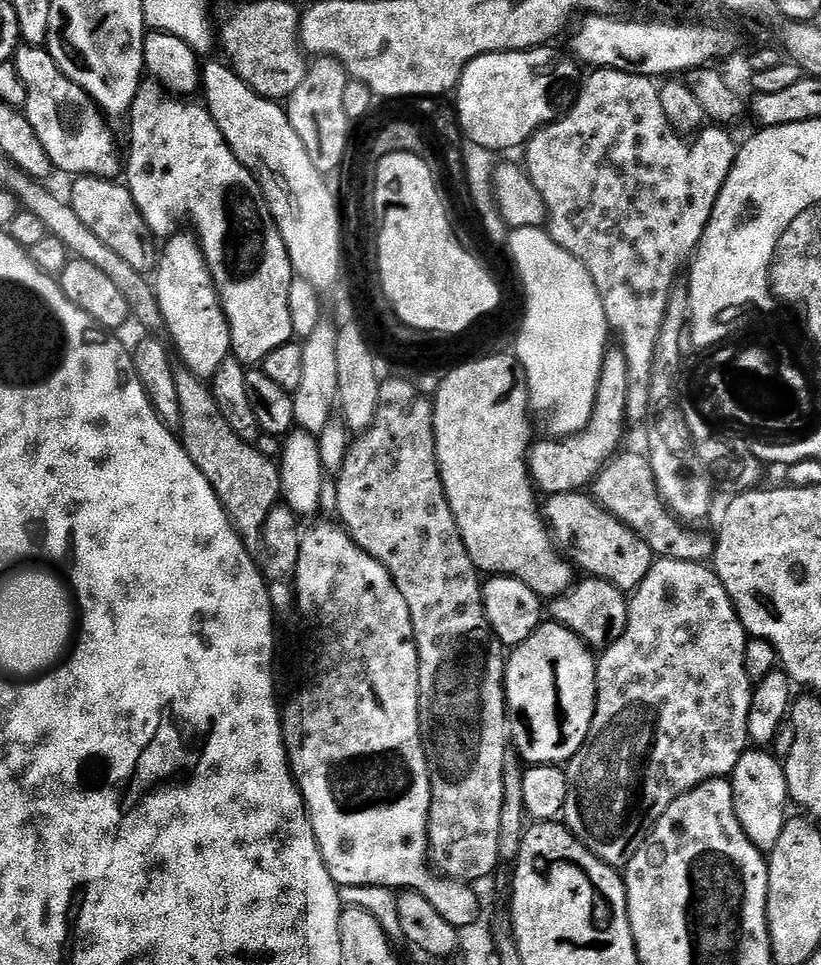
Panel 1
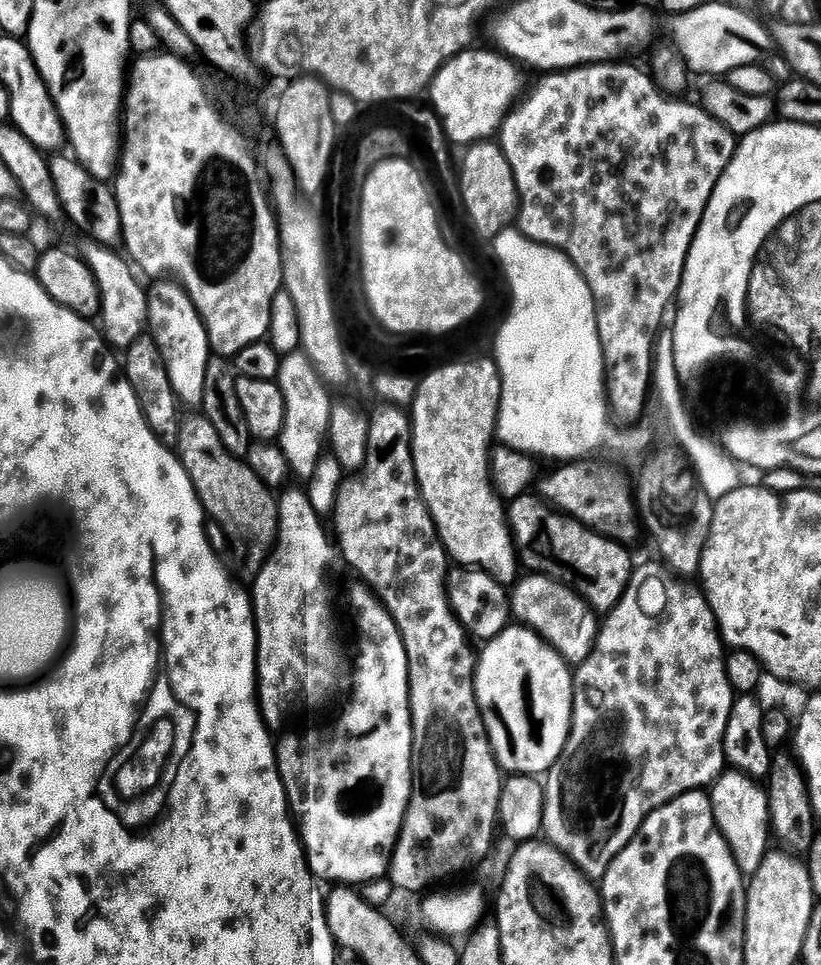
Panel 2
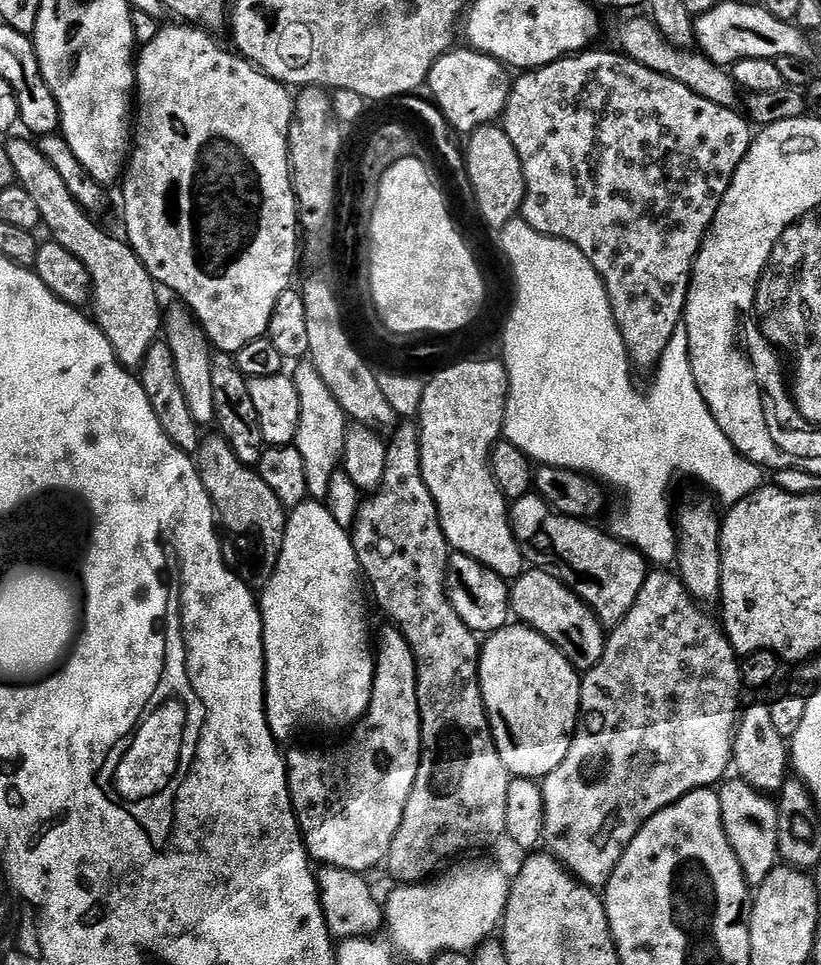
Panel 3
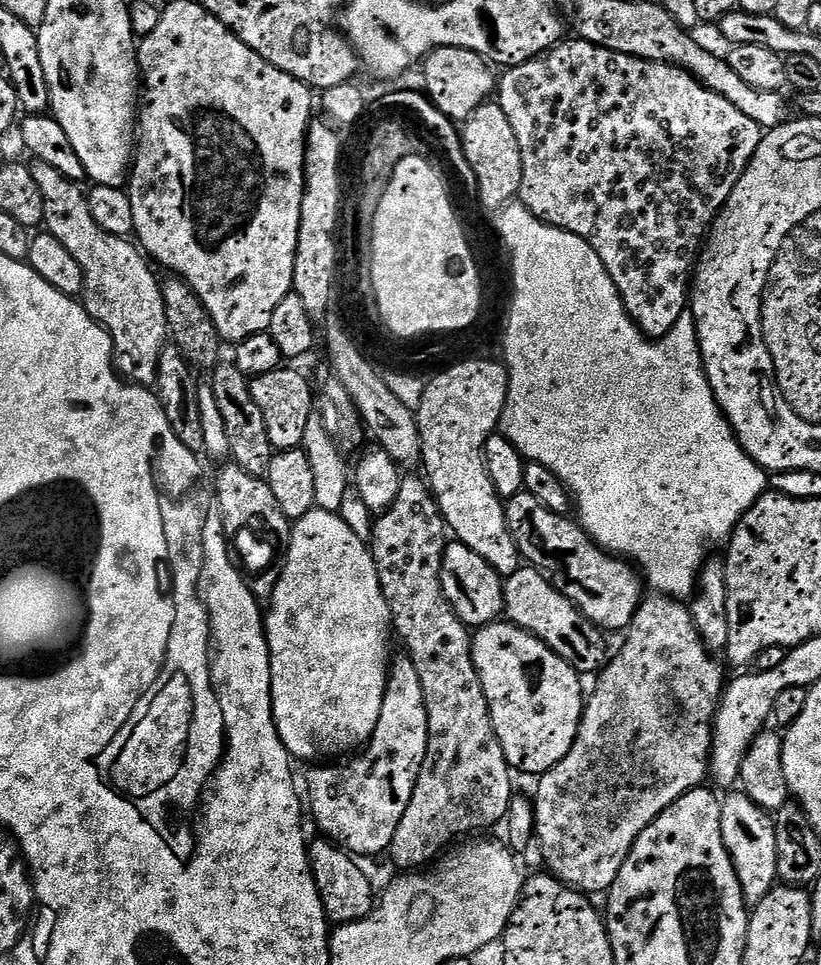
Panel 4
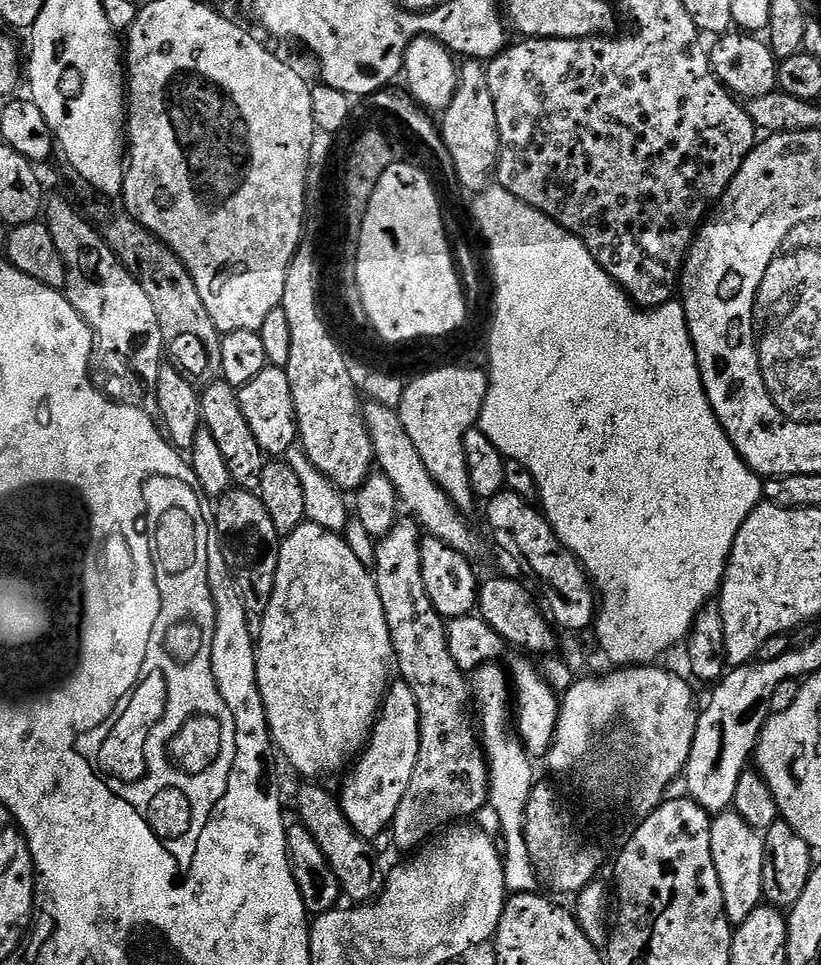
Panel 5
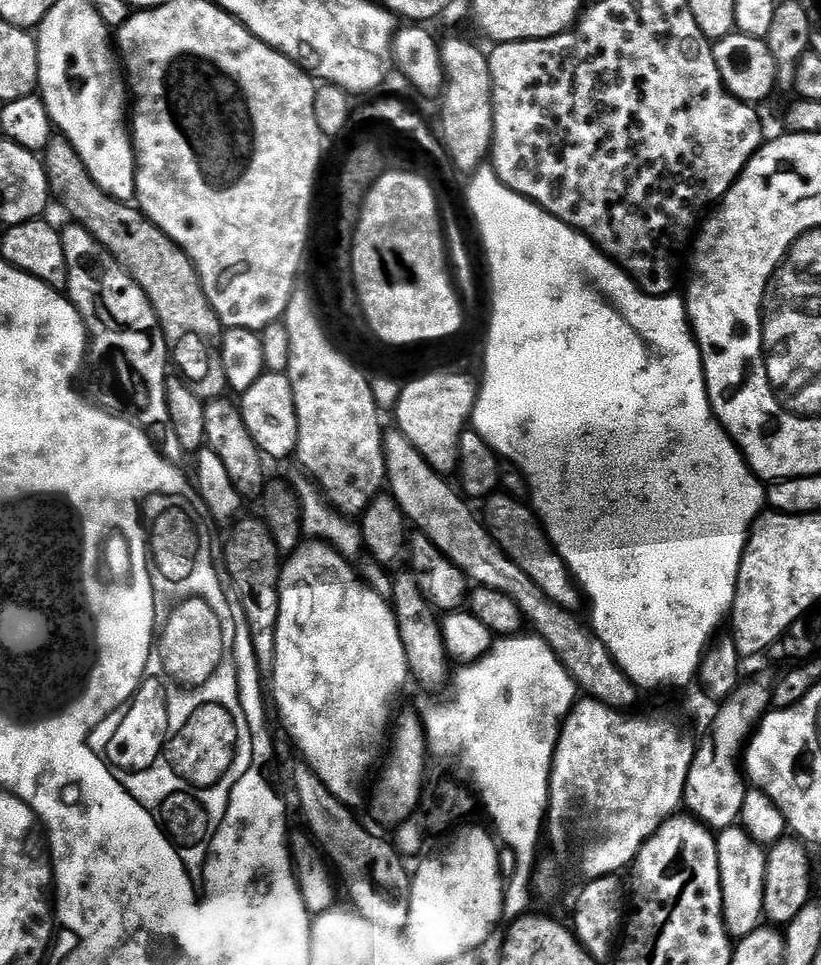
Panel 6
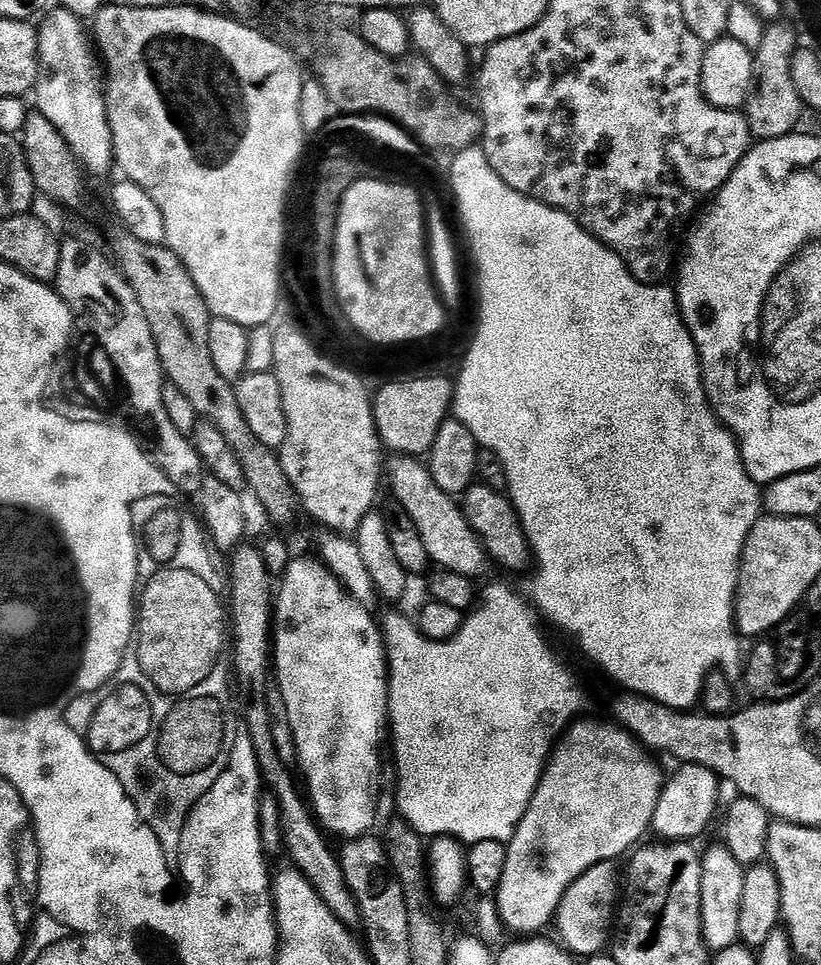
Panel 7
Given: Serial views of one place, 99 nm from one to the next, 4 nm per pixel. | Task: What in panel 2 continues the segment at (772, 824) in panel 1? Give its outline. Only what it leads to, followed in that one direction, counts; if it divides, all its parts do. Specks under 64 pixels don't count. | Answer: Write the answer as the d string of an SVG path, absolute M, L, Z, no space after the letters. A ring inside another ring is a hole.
M732 770L722 775L712 788L721 833L730 840L742 869L750 874L760 868L770 850L770 800L759 784L761 783L755 777Z

